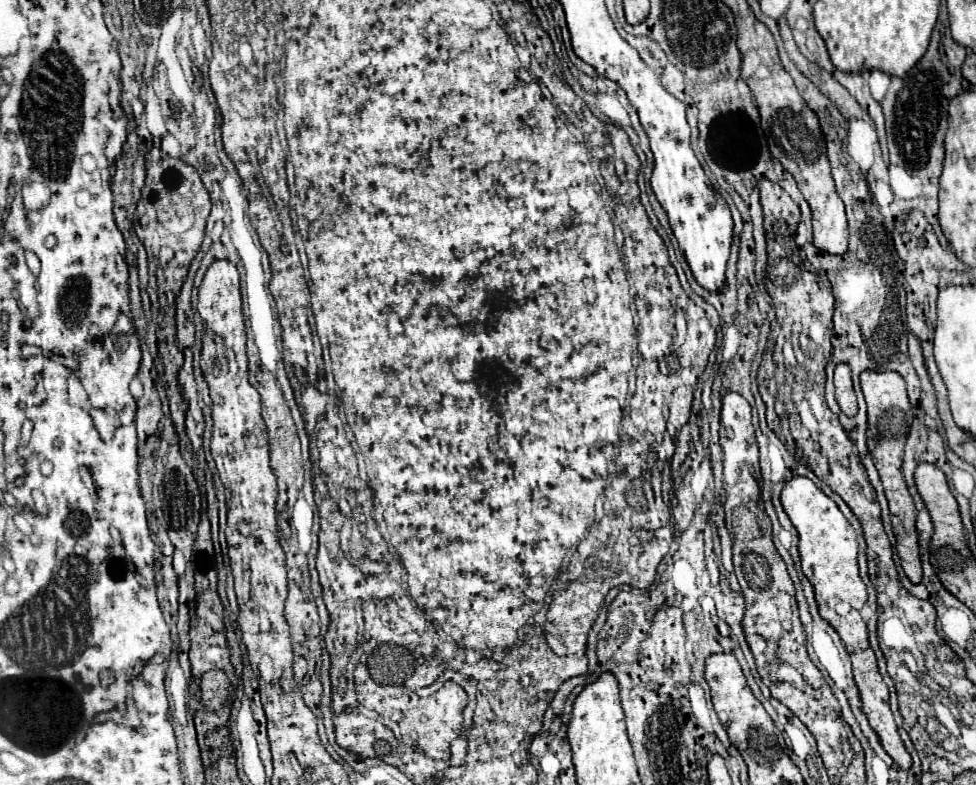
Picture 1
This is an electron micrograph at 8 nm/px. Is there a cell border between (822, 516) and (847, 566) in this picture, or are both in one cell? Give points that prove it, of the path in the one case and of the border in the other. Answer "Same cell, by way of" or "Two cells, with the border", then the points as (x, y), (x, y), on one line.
Same cell, by way of (836, 541)

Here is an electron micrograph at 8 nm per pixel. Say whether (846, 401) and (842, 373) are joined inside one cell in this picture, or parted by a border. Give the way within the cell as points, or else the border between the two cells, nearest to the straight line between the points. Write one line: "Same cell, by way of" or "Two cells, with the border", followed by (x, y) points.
Same cell, by way of (847, 387)

